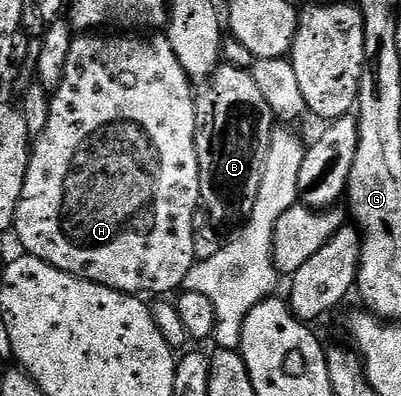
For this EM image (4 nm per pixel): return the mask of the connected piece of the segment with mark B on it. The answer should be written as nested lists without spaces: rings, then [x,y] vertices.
[[[219,64],[203,89],[206,90],[203,93],[201,90],[196,97],[196,159],[200,167],[201,204],[216,224],[238,227],[249,217],[256,194],[260,192],[276,118],[250,70]]]

